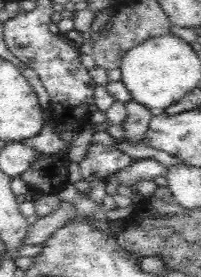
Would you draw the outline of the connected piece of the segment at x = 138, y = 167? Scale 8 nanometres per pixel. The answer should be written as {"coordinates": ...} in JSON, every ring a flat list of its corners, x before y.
{"coordinates":[[156,159,133,160,127,168,113,173,102,181,89,183,91,192,96,184,101,184,106,190,108,184,114,186,126,186,126,188,136,188,140,182,152,182,156,178,168,176,168,169]]}

